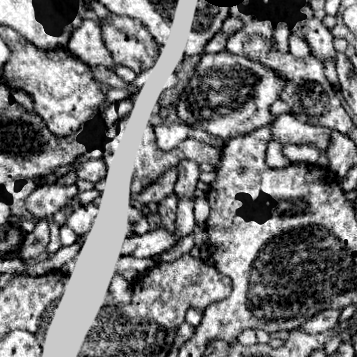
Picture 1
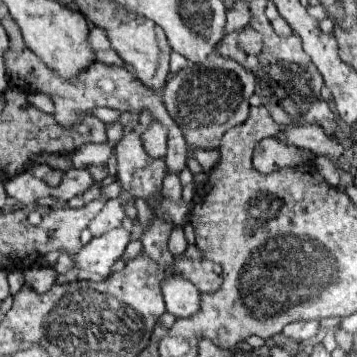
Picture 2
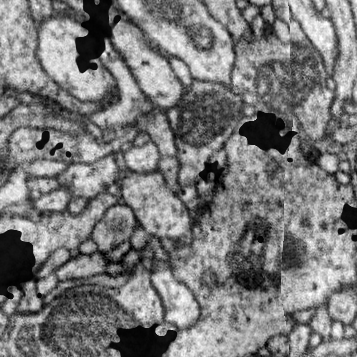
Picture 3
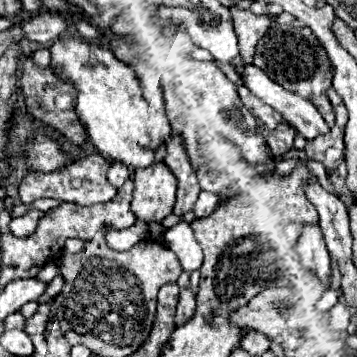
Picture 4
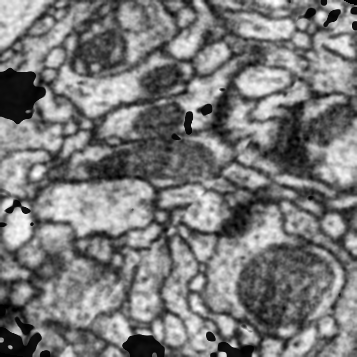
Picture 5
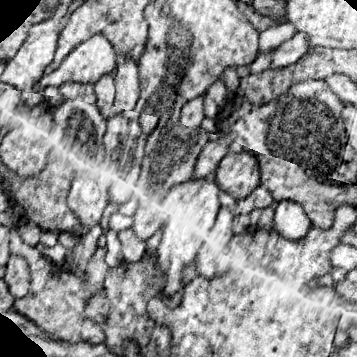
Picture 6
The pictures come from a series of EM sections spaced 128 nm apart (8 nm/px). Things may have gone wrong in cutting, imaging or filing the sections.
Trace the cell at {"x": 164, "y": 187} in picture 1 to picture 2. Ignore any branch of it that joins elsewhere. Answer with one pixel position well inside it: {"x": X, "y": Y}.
{"x": 11, "y": 242}

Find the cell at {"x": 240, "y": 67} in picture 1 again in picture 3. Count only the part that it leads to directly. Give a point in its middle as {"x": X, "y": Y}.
{"x": 207, "y": 114}

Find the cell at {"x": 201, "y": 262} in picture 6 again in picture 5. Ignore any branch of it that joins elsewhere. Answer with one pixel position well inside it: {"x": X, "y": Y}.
{"x": 101, "y": 246}

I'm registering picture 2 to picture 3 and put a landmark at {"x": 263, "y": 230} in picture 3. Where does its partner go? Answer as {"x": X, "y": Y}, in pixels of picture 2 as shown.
{"x": 263, "y": 220}

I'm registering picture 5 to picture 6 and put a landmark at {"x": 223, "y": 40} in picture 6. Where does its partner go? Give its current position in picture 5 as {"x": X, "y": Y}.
{"x": 332, "y": 172}

